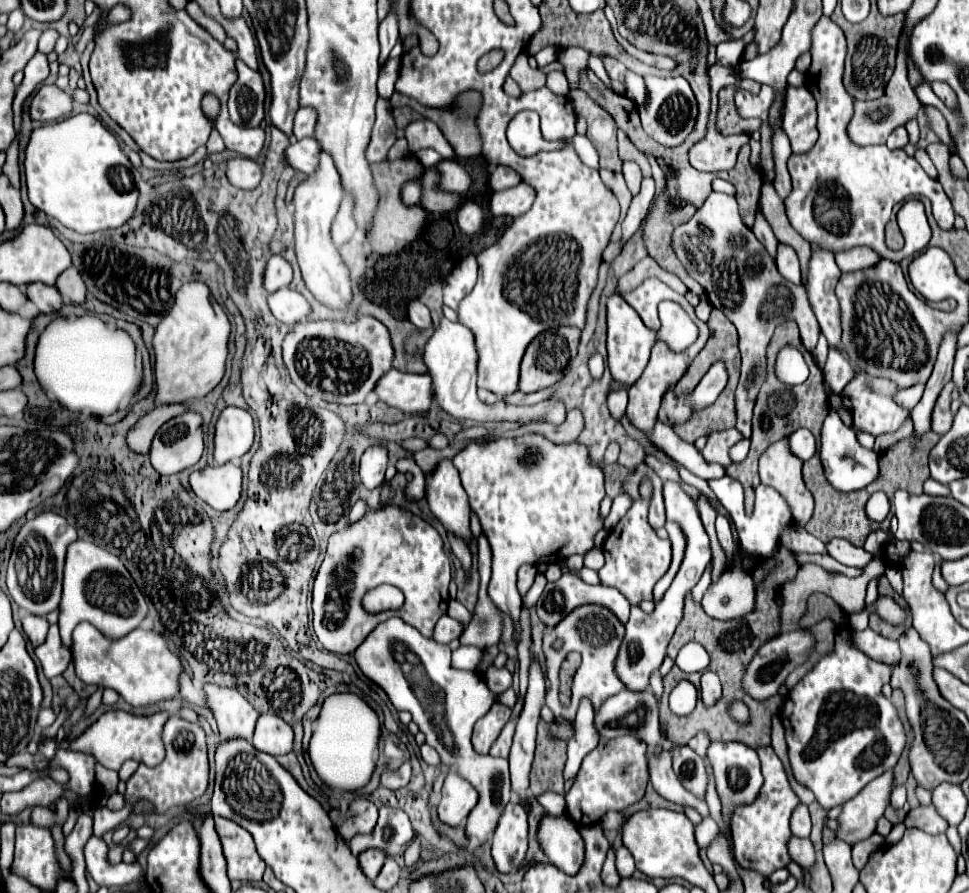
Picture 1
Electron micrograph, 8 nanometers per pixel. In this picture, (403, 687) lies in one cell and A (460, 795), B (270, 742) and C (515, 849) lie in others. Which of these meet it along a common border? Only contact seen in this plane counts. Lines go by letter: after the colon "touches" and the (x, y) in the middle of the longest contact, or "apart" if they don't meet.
A: touches (472, 786)
B: apart
C: touches (499, 816)

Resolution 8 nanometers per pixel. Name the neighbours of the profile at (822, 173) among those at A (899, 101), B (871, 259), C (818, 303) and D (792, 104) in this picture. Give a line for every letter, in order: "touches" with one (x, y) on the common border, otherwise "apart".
A: touches (850, 139)
B: touches (858, 245)
C: touches (824, 250)
D: touches (816, 123)

